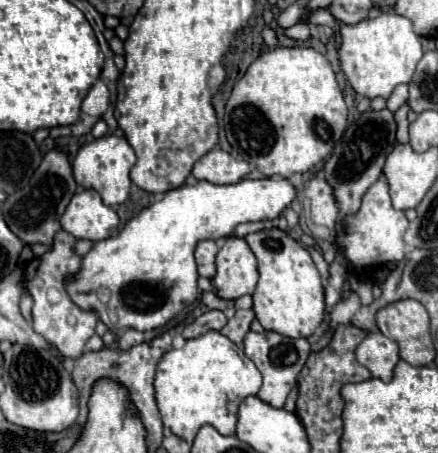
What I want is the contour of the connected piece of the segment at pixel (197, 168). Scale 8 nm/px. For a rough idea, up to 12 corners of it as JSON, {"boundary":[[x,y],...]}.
{"boundary":[[222,149],[194,163],[198,181],[228,185],[250,171]]}

